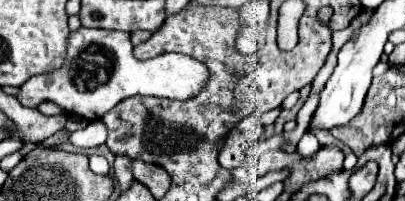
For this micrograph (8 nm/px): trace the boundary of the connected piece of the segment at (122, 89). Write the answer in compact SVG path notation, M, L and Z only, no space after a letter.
M80 27L68 37L64 65L56 71L28 79L16 93L16 99L24 107L38 107L42 101L52 101L66 113L80 115L86 121L96 121L126 97L156 95L168 99L190 99L204 87L206 81L206 65L188 55L164 53L154 59L140 61L132 55L130 33Z

